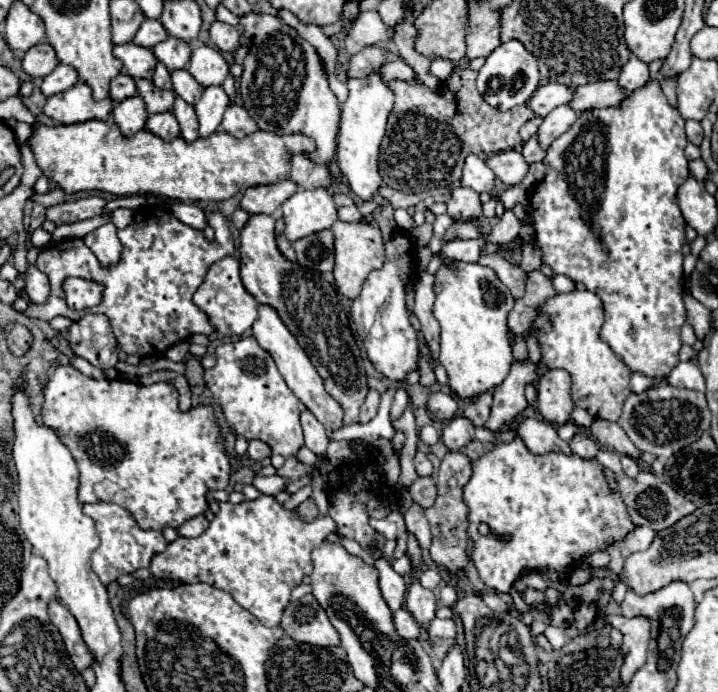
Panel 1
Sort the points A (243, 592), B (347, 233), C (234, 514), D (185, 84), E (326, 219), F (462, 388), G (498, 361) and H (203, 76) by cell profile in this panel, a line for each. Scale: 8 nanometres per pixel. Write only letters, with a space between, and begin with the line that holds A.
A C
B
D
E
F G
H

